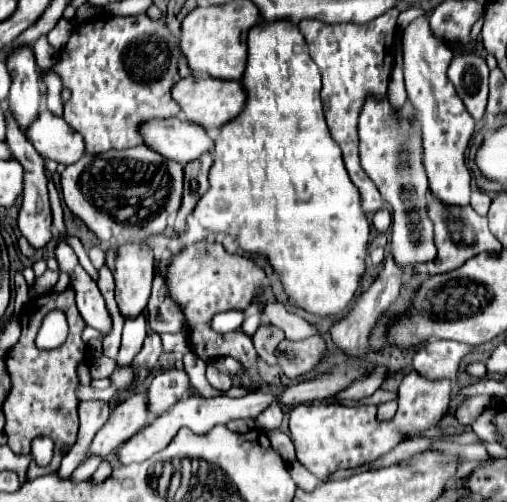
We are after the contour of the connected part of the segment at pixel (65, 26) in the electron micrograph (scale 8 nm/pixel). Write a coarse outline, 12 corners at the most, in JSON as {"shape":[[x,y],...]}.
{"shape":[[62,19],[52,33],[48,43],[54,49],[62,49],[68,41],[68,33],[74,25]]}

